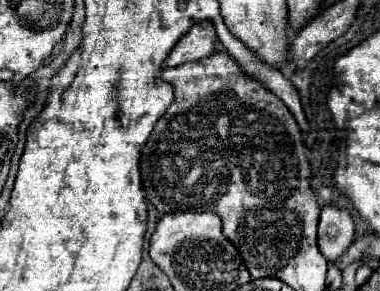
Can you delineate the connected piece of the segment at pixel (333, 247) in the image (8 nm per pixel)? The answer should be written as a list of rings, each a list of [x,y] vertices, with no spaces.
[[[327,205],[321,209],[319,249],[327,257],[327,261],[335,261],[337,257],[341,257],[351,245],[353,235],[355,225],[347,209],[339,209],[335,205]]]

